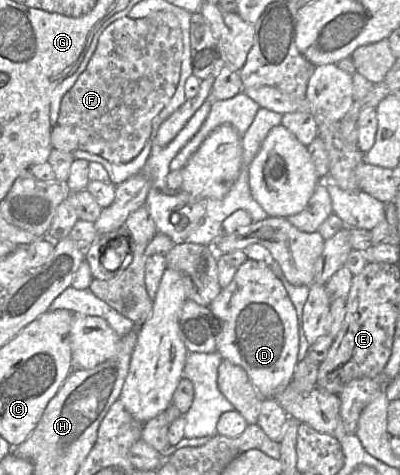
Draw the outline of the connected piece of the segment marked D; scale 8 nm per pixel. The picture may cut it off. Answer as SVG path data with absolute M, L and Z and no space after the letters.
M247 259L238 268L230 284L221 290L208 308L219 321L219 332L216 337L217 353L222 359L242 367L262 398L274 398L291 383L298 363L297 312L282 281L268 265Z

